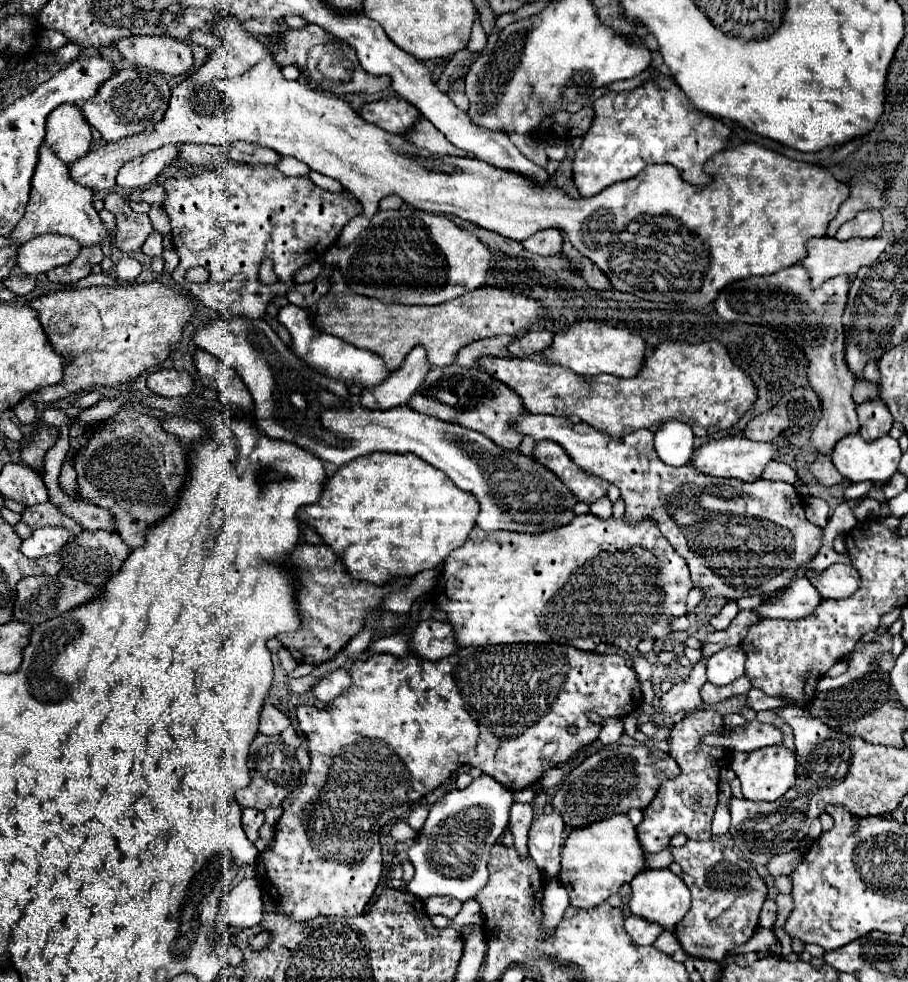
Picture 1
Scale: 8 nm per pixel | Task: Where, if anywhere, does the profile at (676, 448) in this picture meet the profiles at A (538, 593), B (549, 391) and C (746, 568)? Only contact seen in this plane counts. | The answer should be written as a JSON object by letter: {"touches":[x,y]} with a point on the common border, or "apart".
{"A":"apart","B":{"touches":[682,422]},"C":{"touches":[662,460]}}

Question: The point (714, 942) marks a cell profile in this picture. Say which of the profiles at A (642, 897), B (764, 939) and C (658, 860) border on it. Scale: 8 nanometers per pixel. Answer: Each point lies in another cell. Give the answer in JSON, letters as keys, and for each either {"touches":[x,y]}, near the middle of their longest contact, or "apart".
{"A":{"touches":[690,902]},"B":{"touches":[746,941]},"C":{"touches":[671,853]}}

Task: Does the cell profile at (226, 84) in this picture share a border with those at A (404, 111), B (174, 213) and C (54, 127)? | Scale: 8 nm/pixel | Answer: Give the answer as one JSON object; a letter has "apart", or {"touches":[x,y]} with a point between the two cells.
{"A":{"touches":[379,126]},"B":{"touches":[355,216]},"C":{"touches":[78,158]}}

